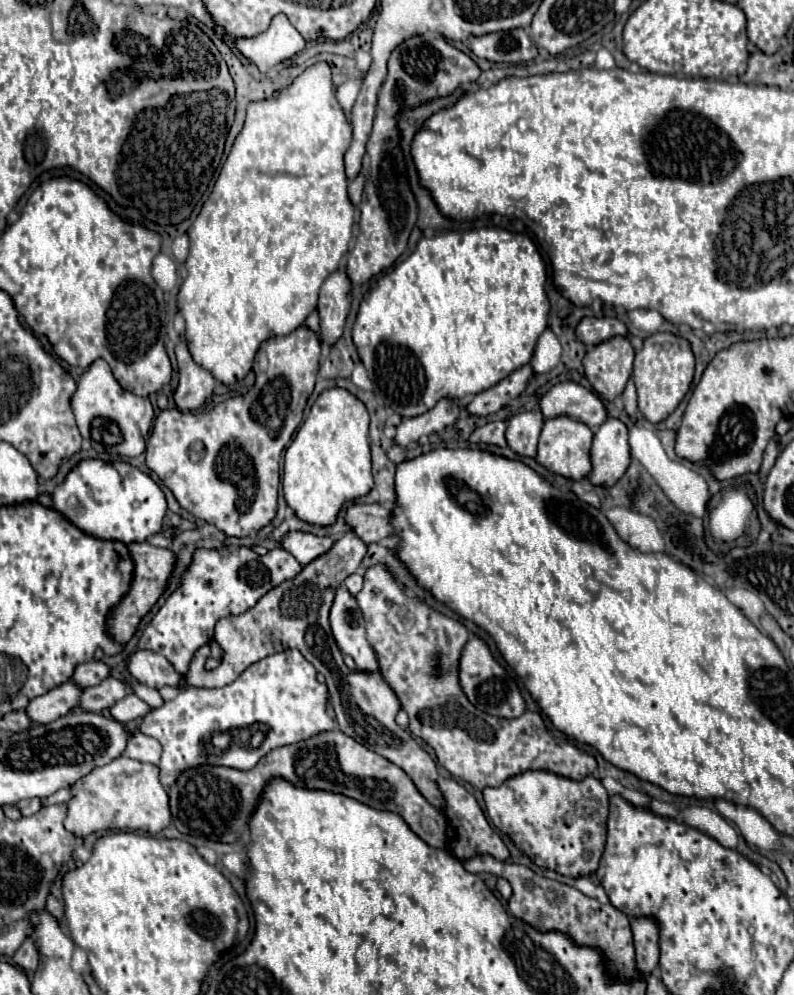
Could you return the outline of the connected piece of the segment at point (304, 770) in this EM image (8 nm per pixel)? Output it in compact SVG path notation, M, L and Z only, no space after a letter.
M326 731L316 737L310 737L306 741L300 741L296 745L280 747L270 751L252 771L238 771L238 769L226 769L226 767L198 767L198 769L188 769L180 775L180 779L170 787L170 809L172 809L172 821L176 829L184 835L194 835L194 837L204 837L210 841L220 841L220 843L236 843L244 839L248 843L250 839L250 829L248 821L254 815L254 809L258 809L262 801L262 793L266 785L272 779L286 779L296 787L302 789L318 789L318 791L328 791L328 793L340 793L350 799L356 799L372 809L378 811L392 811L398 813L408 827L430 847L444 847L446 845L446 819L444 815L428 803L428 799L416 789L412 779L394 763L384 759L382 755L370 751L368 747L360 745L352 737L344 735L342 731Z

